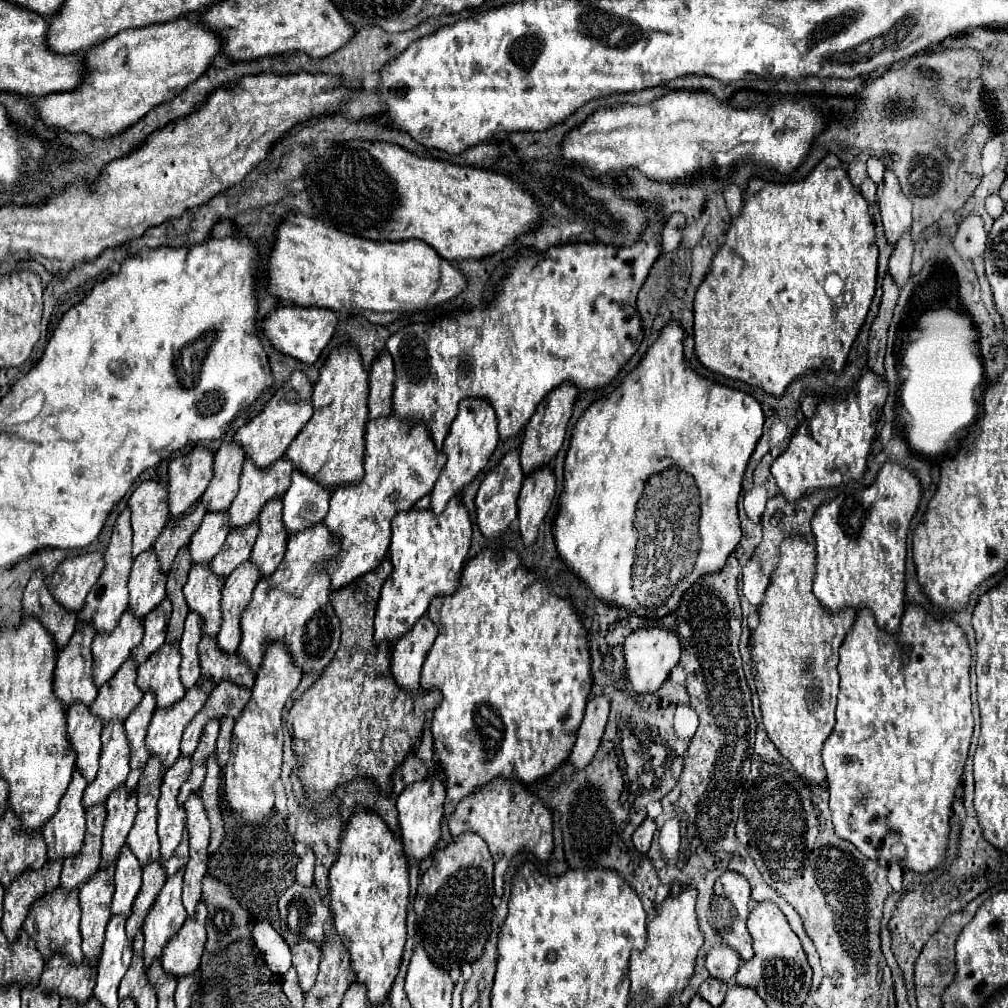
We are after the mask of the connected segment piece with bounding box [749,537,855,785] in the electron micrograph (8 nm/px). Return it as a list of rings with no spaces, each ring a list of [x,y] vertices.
[[[793,537],[783,541],[779,565],[775,575],[771,577],[771,585],[765,591],[765,599],[759,607],[759,625],[751,633],[751,661],[755,673],[755,687],[761,701],[763,725],[769,741],[777,747],[777,751],[789,759],[795,771],[811,785],[825,785],[825,769],[821,761],[821,749],[827,741],[831,729],[835,727],[835,705],[839,693],[839,649],[855,623],[855,613],[839,613],[839,617],[831,617],[823,613],[819,601],[811,591],[815,579],[815,545],[805,541],[803,537]]]

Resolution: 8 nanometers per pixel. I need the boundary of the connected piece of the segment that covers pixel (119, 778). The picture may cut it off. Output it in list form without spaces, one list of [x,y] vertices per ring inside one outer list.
[[[107,725],[101,733],[103,749],[99,759],[99,773],[95,781],[85,789],[83,809],[87,811],[91,805],[105,803],[113,791],[123,787],[123,781],[129,775],[127,765],[127,737],[123,733],[123,725]]]

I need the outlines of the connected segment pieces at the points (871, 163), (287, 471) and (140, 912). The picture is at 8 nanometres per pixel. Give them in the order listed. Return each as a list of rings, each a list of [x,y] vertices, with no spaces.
[[[871,157],[867,161],[867,173],[876,184],[882,182],[884,176],[884,166],[881,161],[879,161],[876,157]]]
[[[285,457],[263,471],[255,469],[251,461],[245,461],[239,479],[239,493],[229,507],[229,527],[241,529],[255,523],[271,499],[285,495],[291,483],[291,473],[293,465]]]
[[[159,861],[155,865],[149,865],[147,869],[143,869],[143,887],[139,891],[139,897],[135,899],[133,913],[127,919],[127,939],[129,939],[129,943],[133,943],[137,931],[141,931],[143,921],[149,915],[149,911],[155,903],[155,897],[159,895],[163,885],[165,885],[165,877],[163,877],[163,867],[159,865]]]

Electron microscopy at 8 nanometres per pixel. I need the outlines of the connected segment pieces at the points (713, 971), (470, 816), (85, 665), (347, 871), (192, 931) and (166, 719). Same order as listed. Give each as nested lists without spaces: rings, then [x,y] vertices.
[[[723,943],[721,947],[709,949],[705,965],[707,965],[707,971],[711,977],[729,983],[741,965],[741,957],[739,957],[739,953],[735,953],[735,949],[731,949],[729,945]]]
[[[495,779],[481,791],[475,791],[475,795],[463,799],[449,817],[449,831],[453,837],[467,831],[483,837],[495,861],[495,891],[499,895],[505,891],[505,875],[509,873],[515,855],[527,853],[541,863],[549,863],[553,853],[553,825],[549,809],[521,783],[509,783],[503,779]]]
[[[85,625],[83,629],[77,629],[69,645],[57,653],[53,691],[65,711],[75,703],[91,705],[97,697],[95,683],[91,681],[91,641],[93,627]]]
[[[357,813],[343,829],[341,849],[329,873],[333,927],[351,955],[351,971],[367,989],[367,999],[381,1005],[399,973],[405,947],[409,871],[403,845],[375,813]]]
[[[199,903],[195,917],[191,917],[191,921],[185,921],[185,925],[175,935],[175,941],[171,941],[171,945],[167,945],[167,951],[163,953],[161,965],[167,975],[185,977],[197,971],[207,941],[205,921],[207,909],[203,903]]]
[[[195,685],[185,693],[183,701],[175,705],[175,709],[167,709],[167,713],[159,713],[159,709],[155,709],[145,743],[149,755],[161,761],[163,775],[179,759],[181,735],[189,725],[189,721],[203,709],[205,701],[207,701],[207,693],[203,693],[203,689]]]

